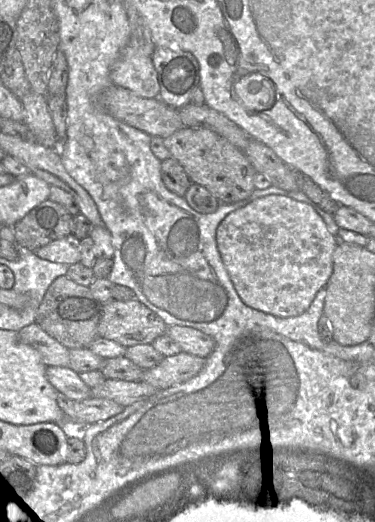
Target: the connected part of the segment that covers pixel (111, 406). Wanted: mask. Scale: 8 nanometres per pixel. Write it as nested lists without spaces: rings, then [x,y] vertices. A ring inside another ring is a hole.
[[[88,398],[83,401],[75,402],[74,417],[66,417],[77,425],[86,427],[98,422],[106,421],[124,410],[124,406],[102,398]]]

